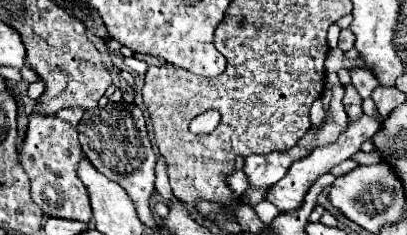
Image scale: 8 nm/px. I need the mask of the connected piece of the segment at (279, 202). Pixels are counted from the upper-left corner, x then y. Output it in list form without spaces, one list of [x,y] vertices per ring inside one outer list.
[[[361,116],[359,122],[349,122],[347,132],[343,132],[343,136],[339,136],[339,140],[337,140],[335,144],[315,148],[315,152],[311,152],[311,156],[305,156],[303,160],[295,162],[295,164],[289,168],[289,172],[287,172],[279,182],[275,182],[275,184],[267,190],[265,198],[267,198],[271,204],[275,204],[281,212],[289,212],[289,210],[301,208],[301,206],[303,206],[303,198],[305,198],[305,194],[309,192],[309,188],[311,188],[323,174],[327,174],[333,166],[337,166],[337,164],[341,164],[343,160],[351,158],[351,156],[359,150],[359,146],[361,146],[365,140],[371,140],[371,136],[373,136],[379,128],[381,128],[379,118],[371,118],[371,116]]]

